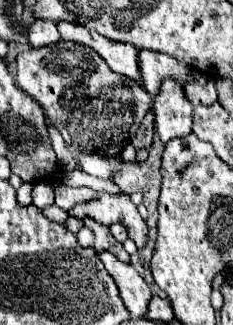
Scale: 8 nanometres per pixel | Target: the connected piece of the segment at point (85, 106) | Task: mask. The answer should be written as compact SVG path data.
M60 40L56 44L34 48L20 52L16 58L16 80L18 86L30 94L34 100L40 102L40 106L48 112L52 124L60 130L64 136L68 148L74 154L98 154L106 158L114 158L122 152L126 144L130 144L132 136L136 136L136 130L142 122L142 118L150 110L150 94L142 90L134 80L124 78L122 74L116 74L108 68L108 64L88 46L78 46L74 42Z

